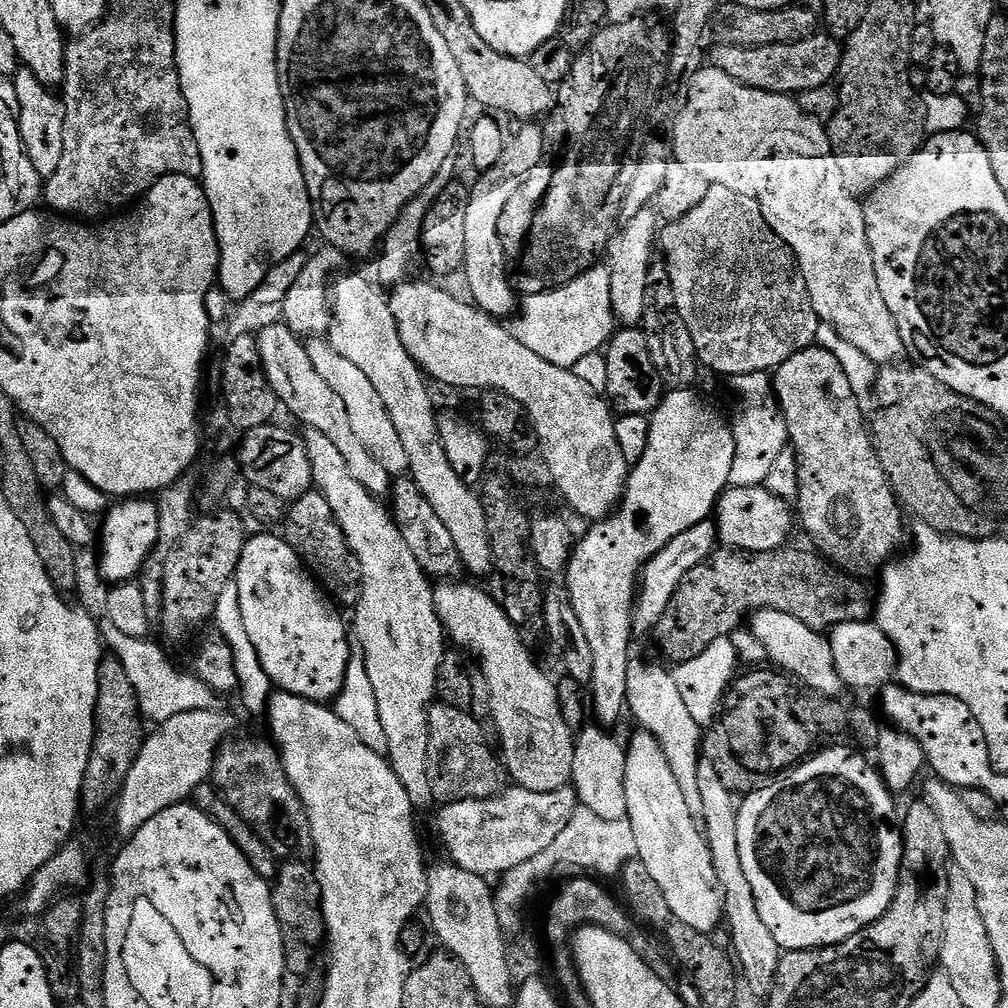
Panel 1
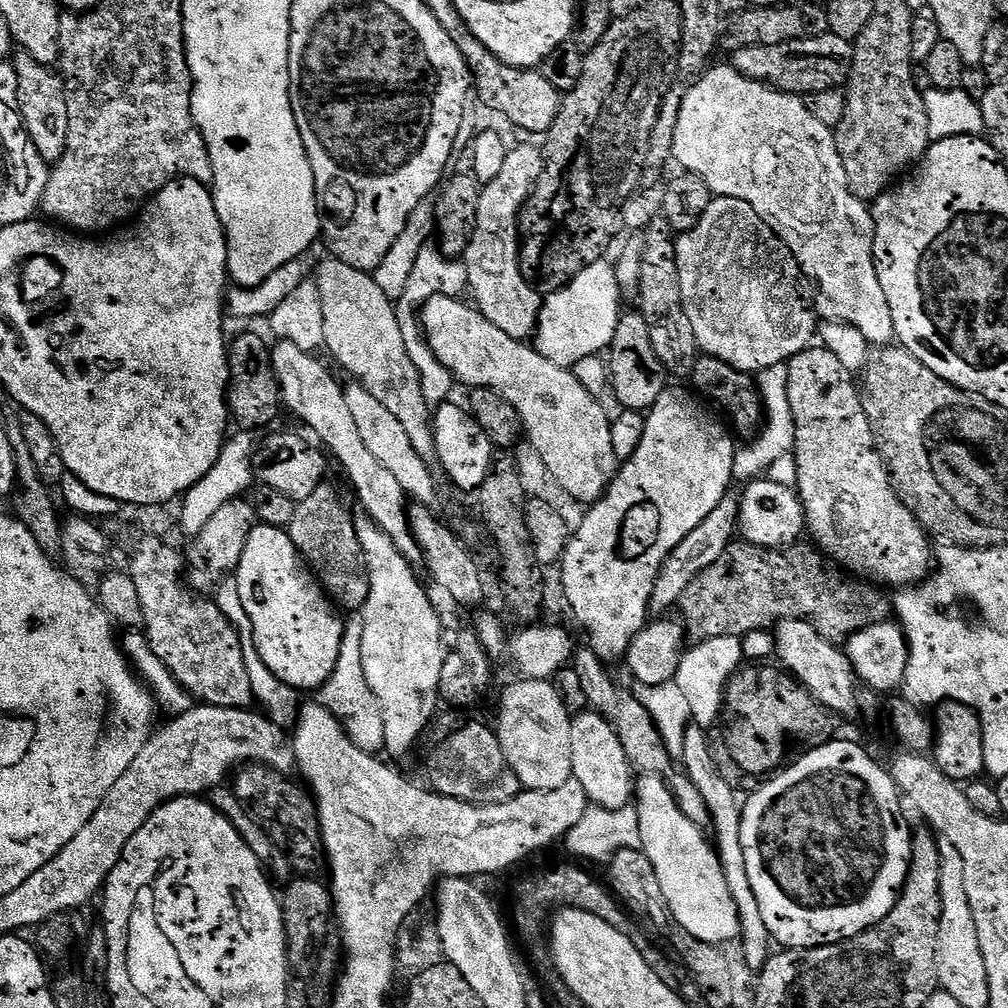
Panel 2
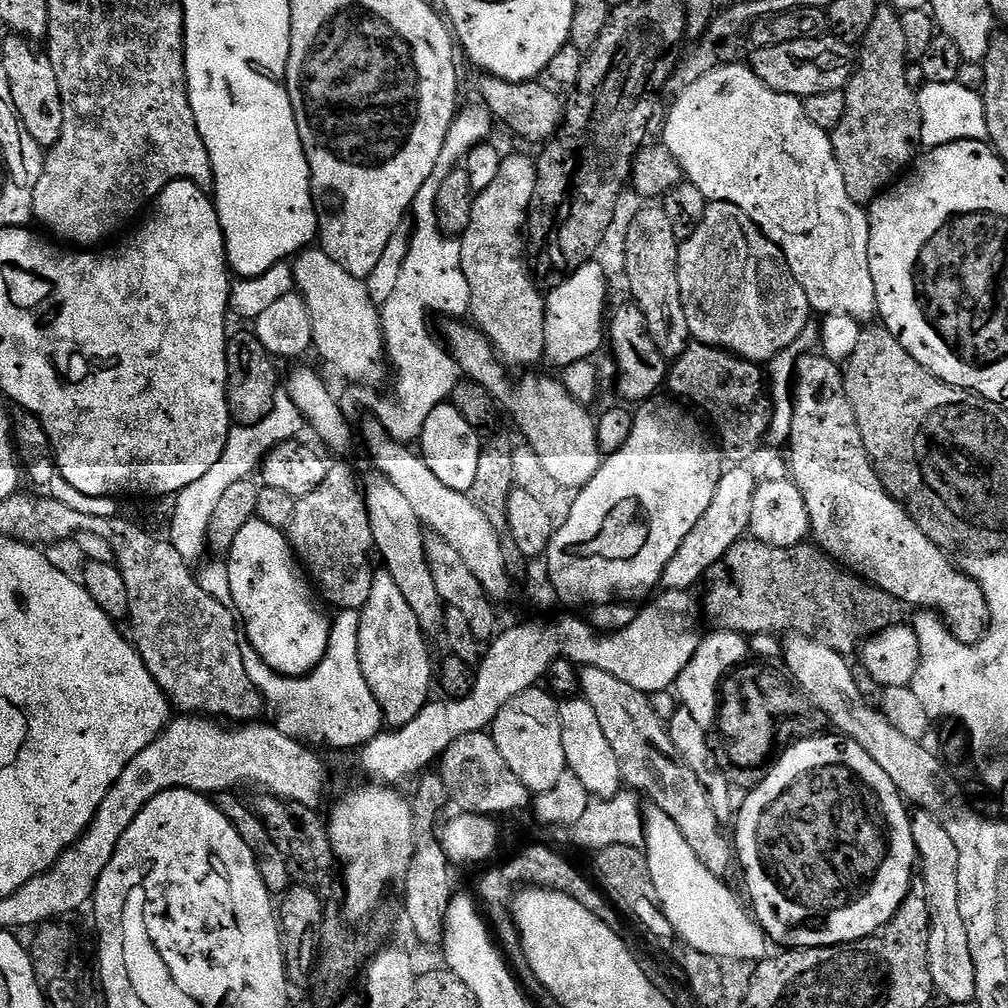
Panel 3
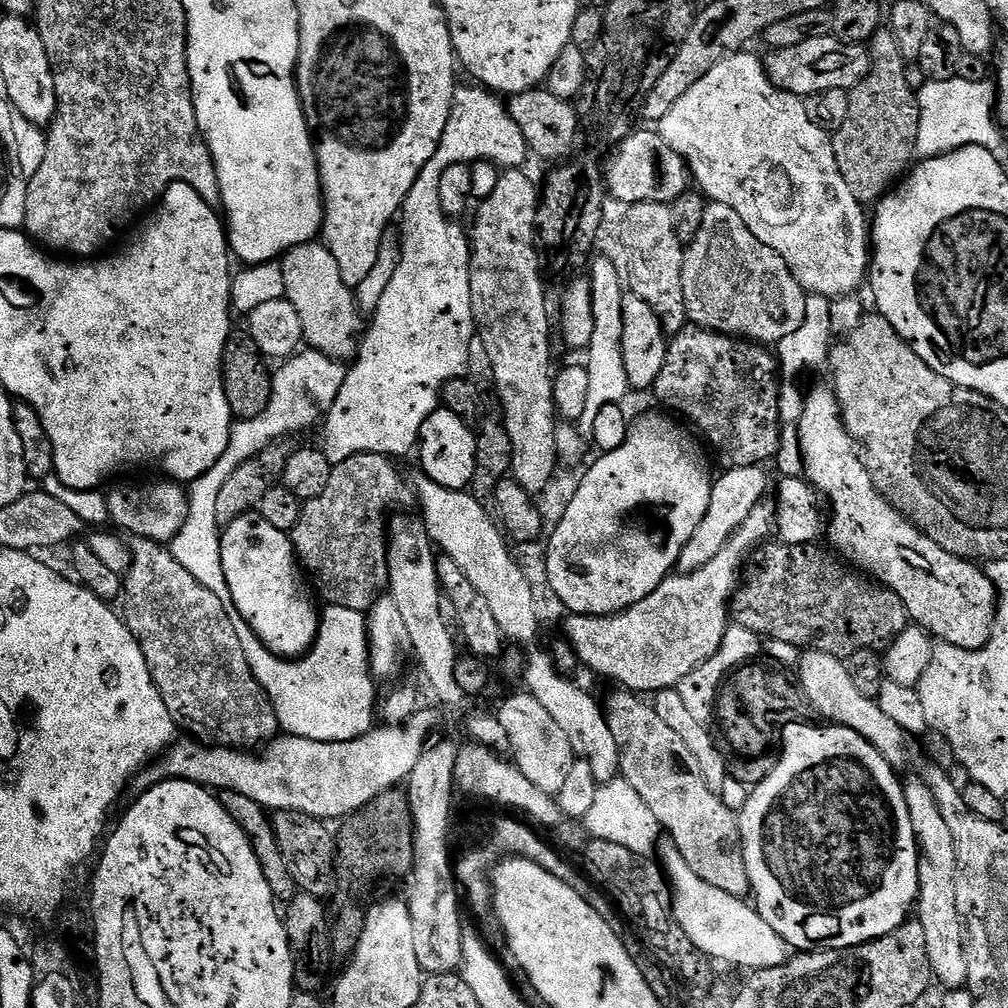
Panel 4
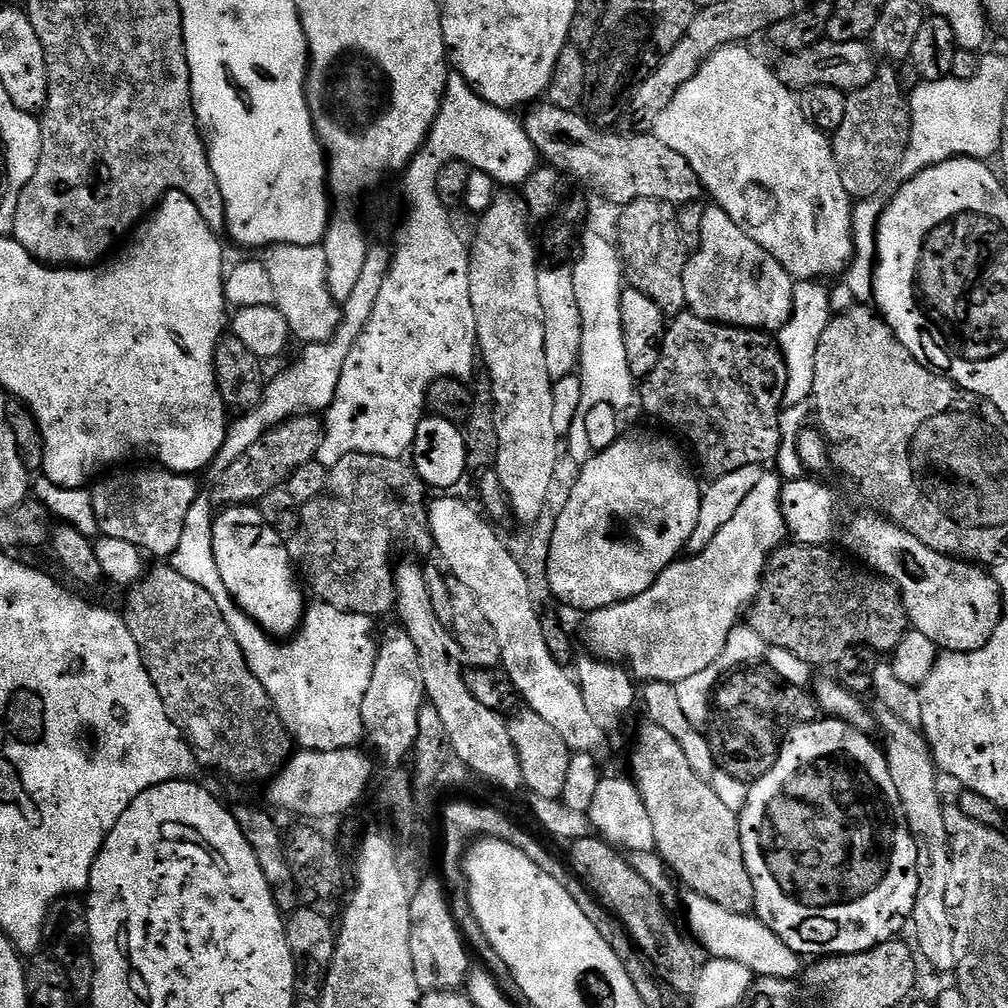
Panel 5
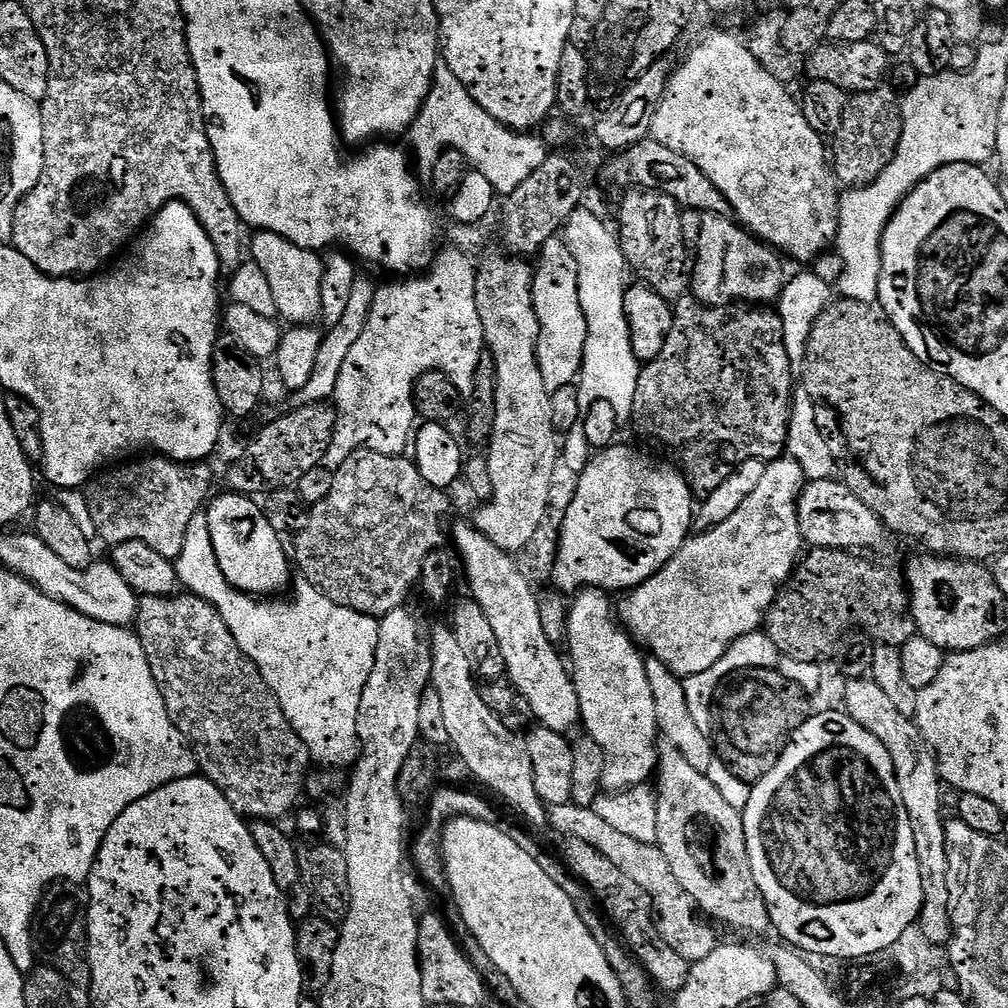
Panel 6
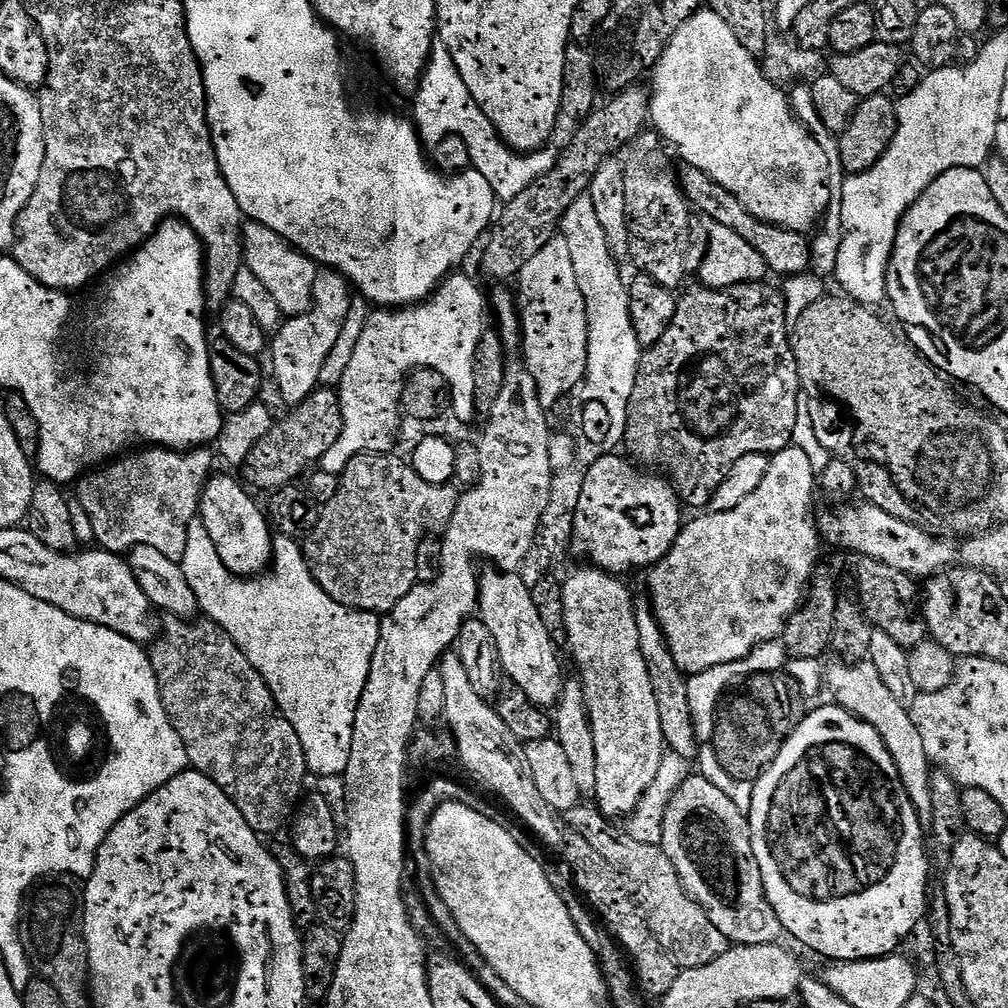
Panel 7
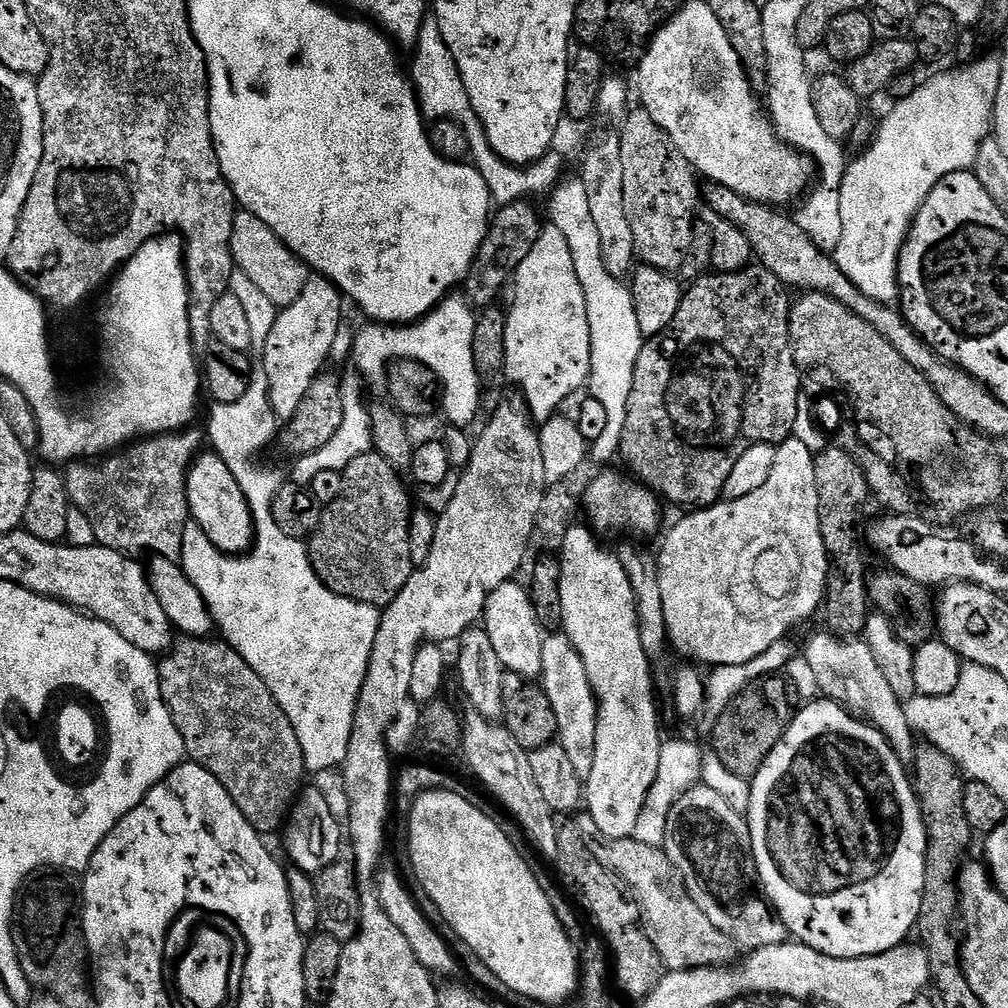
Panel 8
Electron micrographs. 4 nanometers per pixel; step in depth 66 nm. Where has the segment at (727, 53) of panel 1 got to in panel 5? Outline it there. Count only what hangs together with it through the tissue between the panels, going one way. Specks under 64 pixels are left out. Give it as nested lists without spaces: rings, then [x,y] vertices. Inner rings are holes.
[[[827,38],[806,50],[789,52],[783,57],[780,65],[775,65],[774,71],[778,79],[788,88],[803,90],[814,86],[830,86],[841,88],[846,94],[866,87],[878,73],[877,57],[873,49],[863,40],[858,42],[834,42]]]

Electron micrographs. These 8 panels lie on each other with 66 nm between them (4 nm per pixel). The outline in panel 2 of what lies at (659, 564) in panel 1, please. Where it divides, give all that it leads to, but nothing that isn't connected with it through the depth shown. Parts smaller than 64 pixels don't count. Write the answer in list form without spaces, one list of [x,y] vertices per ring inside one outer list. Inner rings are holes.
[[[729,494],[724,497],[722,502],[718,502],[718,506],[714,506],[714,510],[710,510],[710,514],[706,514],[706,518],[702,518],[702,522],[698,522],[698,526],[694,526],[694,530],[690,530],[690,534],[686,534],[686,538],[682,538],[682,542],[678,542],[678,546],[666,558],[666,562],[654,582],[650,605],[653,613],[664,614],[667,613],[664,612],[667,608],[675,609],[679,605],[683,591],[690,586],[690,582],[693,582],[694,578],[698,578],[698,574],[702,574],[702,570],[706,570],[706,566],[714,566],[714,562],[718,562],[718,558],[722,558],[722,554],[727,550],[729,544],[733,543],[734,537],[737,535],[739,518],[739,499],[735,495]]]

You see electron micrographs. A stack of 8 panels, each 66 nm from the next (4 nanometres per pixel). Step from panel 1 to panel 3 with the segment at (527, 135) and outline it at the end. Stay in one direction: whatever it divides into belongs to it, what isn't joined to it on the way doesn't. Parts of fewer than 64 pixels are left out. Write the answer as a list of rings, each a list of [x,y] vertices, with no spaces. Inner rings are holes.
[[[505,155],[501,159],[494,182],[475,193],[470,226],[458,248],[466,282],[470,282],[470,316],[475,327],[484,333],[505,365],[517,364],[524,368],[520,370],[531,369],[531,364],[545,359],[545,297],[536,289],[537,281],[526,259],[526,225],[536,193],[536,165],[537,161],[528,156]]]

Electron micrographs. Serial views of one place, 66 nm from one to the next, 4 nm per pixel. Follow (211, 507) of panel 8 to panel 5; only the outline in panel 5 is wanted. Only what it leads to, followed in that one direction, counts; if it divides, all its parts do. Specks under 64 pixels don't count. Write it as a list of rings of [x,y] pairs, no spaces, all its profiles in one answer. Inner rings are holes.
[[[233,506],[219,515],[212,522],[212,545],[214,562],[218,562],[218,574],[222,574],[226,590],[269,636],[291,637],[304,622],[306,603],[305,589],[298,579],[285,537],[265,524],[259,507]]]

